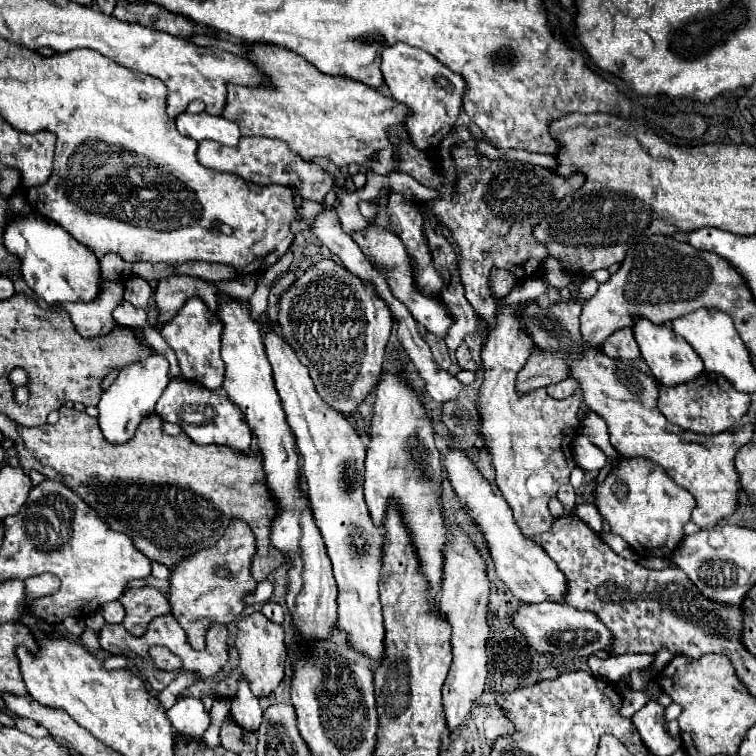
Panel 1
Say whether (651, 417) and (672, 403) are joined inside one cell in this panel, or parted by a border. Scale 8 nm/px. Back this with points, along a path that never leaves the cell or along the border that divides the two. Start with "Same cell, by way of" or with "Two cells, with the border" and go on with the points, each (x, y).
Two cells, with the border (660, 386), (658, 407), (669, 422), (676, 424), (687, 432), (706, 437), (727, 431)

